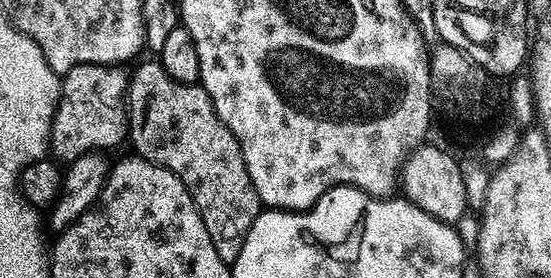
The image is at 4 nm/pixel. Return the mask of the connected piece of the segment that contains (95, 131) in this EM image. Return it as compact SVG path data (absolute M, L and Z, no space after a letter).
M79 64L63 73L60 102L56 105L50 137L50 152L57 161L71 162L87 152L109 150L123 140L125 143L128 136L126 93L130 76L123 70L115 64Z

